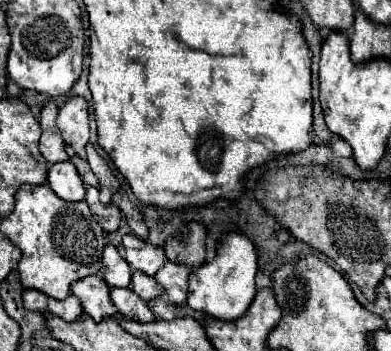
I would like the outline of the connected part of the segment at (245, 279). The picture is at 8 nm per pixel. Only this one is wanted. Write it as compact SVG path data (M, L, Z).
M230 232L224 244L218 248L216 258L208 264L202 264L202 268L194 268L190 272L188 306L216 320L234 322L242 318L256 296L256 286L254 286L254 276L258 272L256 260L258 258L256 258L254 244L244 234Z

